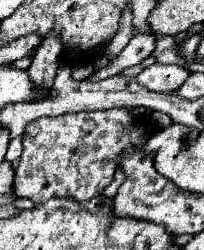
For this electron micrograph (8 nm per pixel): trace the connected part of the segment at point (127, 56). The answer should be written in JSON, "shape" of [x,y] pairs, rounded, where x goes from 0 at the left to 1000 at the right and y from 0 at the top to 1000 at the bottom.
{"shape":[[[662,136],[564,240],[544,240],[520,268],[480,276],[431,320],[505,320],[593,296],[632,264],[691,256],[721,224],[740,224],[740,208],[760,200],[760,176],[770,176],[770,152],[750,136]]]}

